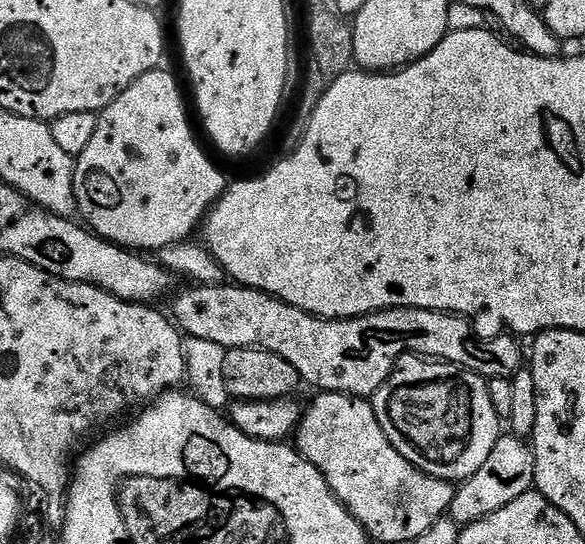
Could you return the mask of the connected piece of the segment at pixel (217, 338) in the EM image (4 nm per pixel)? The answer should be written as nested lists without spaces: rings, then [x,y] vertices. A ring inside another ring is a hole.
[[[194,284],[189,288],[191,290],[186,290],[183,294],[173,295],[175,298],[172,318],[183,335],[200,340],[212,340],[212,344],[220,344],[226,351],[248,348],[272,352],[288,360],[288,364],[296,368],[299,379],[305,385],[307,382],[308,385],[315,386],[315,391],[318,392],[353,394],[355,398],[369,399],[390,379],[395,364],[409,353],[427,360],[448,362],[451,366],[459,366],[461,370],[478,374],[487,380],[512,380],[524,369],[524,350],[518,347],[517,337],[502,332],[499,338],[481,338],[480,335],[474,334],[473,328],[470,327],[473,326],[471,319],[456,314],[443,314],[441,310],[417,310],[402,306],[399,310],[379,310],[376,314],[365,314],[363,318],[327,320],[290,306],[262,290],[252,290],[249,286]]]

